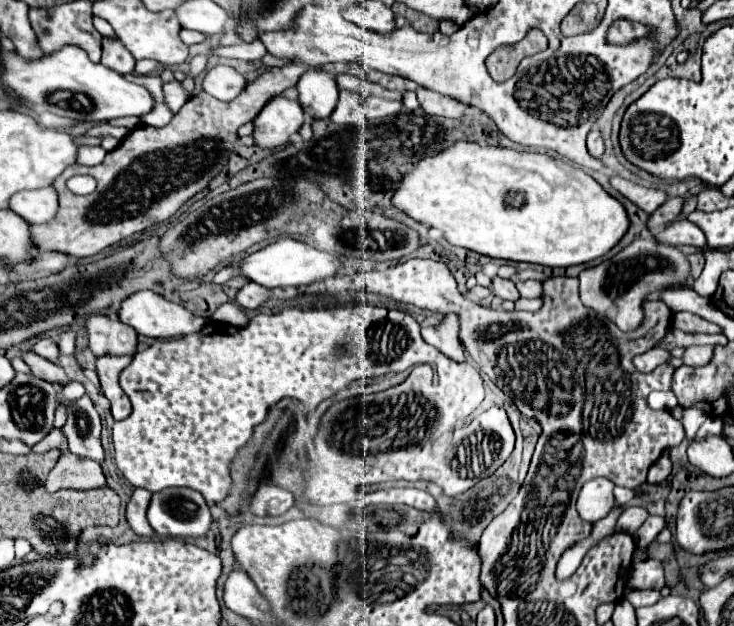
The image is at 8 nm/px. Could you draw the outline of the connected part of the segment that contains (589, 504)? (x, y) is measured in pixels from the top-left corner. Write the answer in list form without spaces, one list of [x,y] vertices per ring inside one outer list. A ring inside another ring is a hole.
[[[596,477],[584,483],[584,487],[580,489],[578,501],[576,501],[578,515],[590,523],[604,519],[616,503],[612,489],[614,489],[614,483],[604,477]]]

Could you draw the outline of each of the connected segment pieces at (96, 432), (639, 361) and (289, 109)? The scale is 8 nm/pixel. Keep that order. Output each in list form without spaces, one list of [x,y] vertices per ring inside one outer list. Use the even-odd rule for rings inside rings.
[[[88,395],[78,399],[68,409],[68,421],[62,427],[62,433],[68,439],[70,451],[78,457],[92,461],[104,461],[104,449],[100,443],[100,415],[96,413]]]
[[[650,349],[650,351],[634,357],[634,367],[636,367],[640,373],[650,373],[650,371],[654,371],[658,365],[666,363],[668,357],[670,357],[670,351]]]
[[[274,95],[268,105],[254,119],[254,139],[258,147],[274,149],[290,141],[290,137],[302,127],[304,111],[298,101]]]

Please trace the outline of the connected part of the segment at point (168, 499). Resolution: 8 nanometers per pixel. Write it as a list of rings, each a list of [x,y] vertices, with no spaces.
[[[174,487],[174,489],[164,489],[160,493],[152,495],[150,509],[148,509],[148,521],[152,529],[162,535],[162,537],[200,537],[206,535],[210,525],[212,525],[212,515],[210,509],[196,489],[190,487]]]

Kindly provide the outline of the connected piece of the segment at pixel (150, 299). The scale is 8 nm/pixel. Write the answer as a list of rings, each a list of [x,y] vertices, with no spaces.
[[[140,291],[140,293],[134,293],[132,297],[124,299],[118,315],[120,315],[120,321],[134,327],[138,335],[146,335],[146,337],[154,337],[154,339],[172,339],[172,337],[188,335],[188,333],[200,331],[206,323],[204,317],[196,317],[182,305],[166,301],[164,297],[160,297],[152,291]]]

